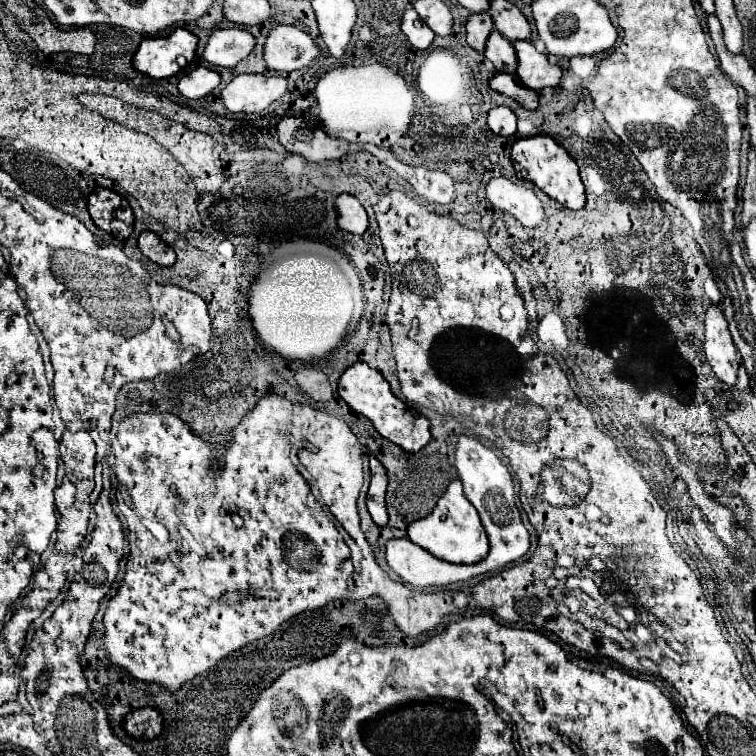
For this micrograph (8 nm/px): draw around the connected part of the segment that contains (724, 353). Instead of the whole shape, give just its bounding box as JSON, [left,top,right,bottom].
[704,306,742,388]

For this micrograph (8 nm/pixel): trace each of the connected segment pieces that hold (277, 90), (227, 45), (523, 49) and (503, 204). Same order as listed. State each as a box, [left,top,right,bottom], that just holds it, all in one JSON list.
[[220,74,286,114],[204,28,256,68],[512,40,562,90],[486,178,544,228]]

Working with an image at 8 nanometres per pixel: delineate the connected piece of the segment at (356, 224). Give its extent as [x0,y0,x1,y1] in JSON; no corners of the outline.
[336,194,368,234]

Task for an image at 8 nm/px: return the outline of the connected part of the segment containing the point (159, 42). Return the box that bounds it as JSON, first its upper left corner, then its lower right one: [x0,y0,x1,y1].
[132,28,198,78]

